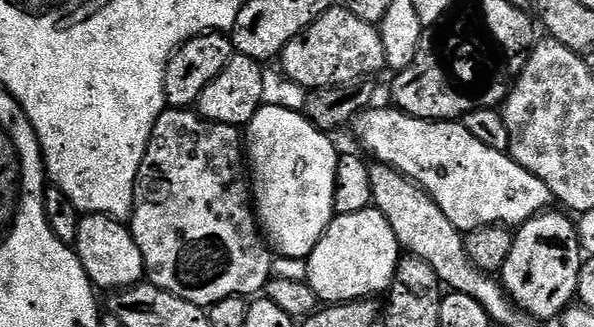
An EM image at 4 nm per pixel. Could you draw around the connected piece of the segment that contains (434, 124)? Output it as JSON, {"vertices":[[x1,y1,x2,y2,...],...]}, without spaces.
{"vertices":[[401,108,374,109,367,109,356,119,358,138,366,145,365,153,375,163,399,170,407,178,417,182,423,190,434,197,436,204,444,212,444,216,452,220,457,230,469,232,480,230,485,226,500,225,517,228,529,218,537,218,549,207,546,205,552,202,550,189,548,184,544,184,544,180,532,176,532,172,528,172,515,162,509,153,501,154,480,144,480,140,476,140,476,136,472,136,472,132,468,132,468,128,464,128,461,121,417,118]]}

